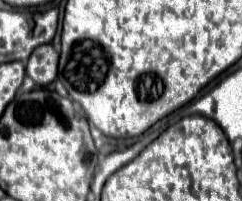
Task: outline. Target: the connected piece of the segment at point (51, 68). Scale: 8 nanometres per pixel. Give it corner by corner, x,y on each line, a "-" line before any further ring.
40,45
32,51
26,61
26,73
36,81
36,85
48,85
56,79
58,71
58,53
52,45

